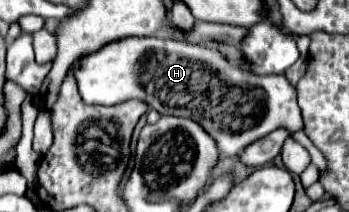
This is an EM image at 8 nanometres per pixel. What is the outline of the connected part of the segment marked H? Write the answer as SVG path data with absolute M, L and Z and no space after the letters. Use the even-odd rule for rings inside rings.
M157 36L121 38L121 40L105 44L101 50L83 58L81 66L75 70L75 78L77 78L79 94L85 104L113 106L131 98L139 98L139 100L145 100L151 108L155 108L159 114L195 120L197 124L203 126L203 130L207 130L207 134L211 134L221 156L239 156L249 144L267 136L279 126L291 132L303 128L301 110L297 106L297 94L293 86L285 80L285 76L255 74L239 64L229 62L217 48L193 46L193 44L185 44L185 42L177 42L169 38L165 40ZM149 88L155 88L155 94L149 94L147 92Z

